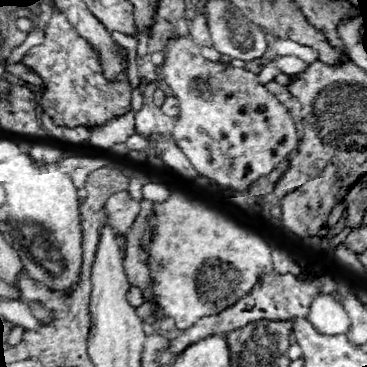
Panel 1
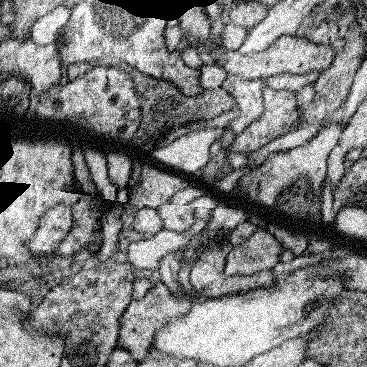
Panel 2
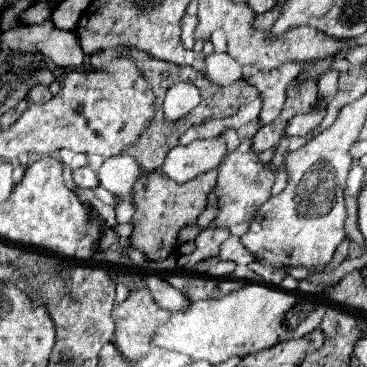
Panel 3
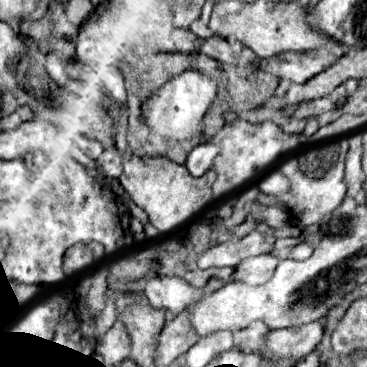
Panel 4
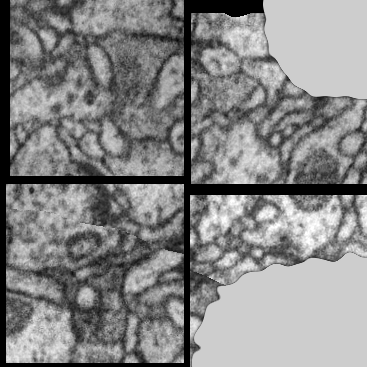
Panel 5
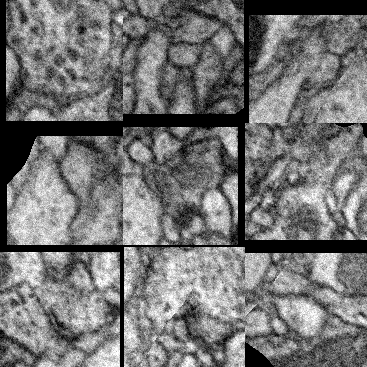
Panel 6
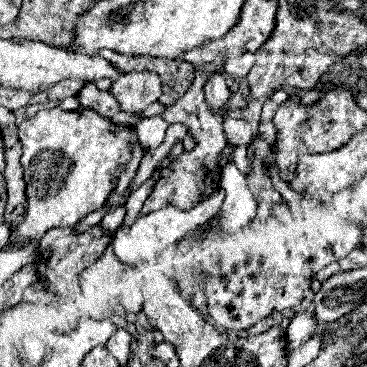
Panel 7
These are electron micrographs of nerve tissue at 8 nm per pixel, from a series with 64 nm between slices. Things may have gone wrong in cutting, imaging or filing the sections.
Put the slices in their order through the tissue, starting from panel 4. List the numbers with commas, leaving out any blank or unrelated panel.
4, 5, 3, 2, 7, 1, 6

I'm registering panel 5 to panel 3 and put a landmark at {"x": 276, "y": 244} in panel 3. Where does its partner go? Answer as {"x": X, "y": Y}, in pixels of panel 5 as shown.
{"x": 273, "y": 238}

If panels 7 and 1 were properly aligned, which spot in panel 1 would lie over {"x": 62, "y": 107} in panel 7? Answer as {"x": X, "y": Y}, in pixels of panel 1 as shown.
{"x": 155, "y": 292}

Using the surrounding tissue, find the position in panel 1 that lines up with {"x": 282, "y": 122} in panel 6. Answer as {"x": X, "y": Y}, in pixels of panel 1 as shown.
{"x": 124, "y": 282}

